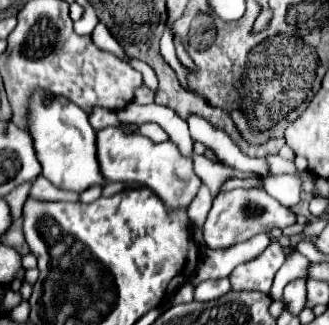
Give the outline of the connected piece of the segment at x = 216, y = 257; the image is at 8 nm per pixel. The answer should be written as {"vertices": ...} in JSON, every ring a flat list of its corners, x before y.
{"vertices":[[261,233,251,237,251,241,245,241,227,249,215,249,215,251,205,249,197,265,195,277,191,277,191,281,199,285,201,281,207,281,207,279,225,279,229,277,231,269,235,269,237,265,259,257,259,253,263,253,263,249,267,249,269,243,271,243,269,235]]}

